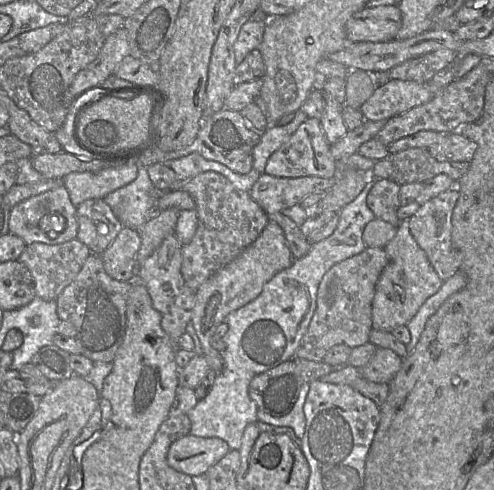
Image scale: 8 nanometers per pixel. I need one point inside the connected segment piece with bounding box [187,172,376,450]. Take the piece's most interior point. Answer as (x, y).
(266, 332)

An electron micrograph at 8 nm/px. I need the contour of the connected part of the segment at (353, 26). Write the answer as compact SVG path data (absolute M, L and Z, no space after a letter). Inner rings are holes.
M397 5L365 6L346 23L349 42L386 42L395 39L402 24Z

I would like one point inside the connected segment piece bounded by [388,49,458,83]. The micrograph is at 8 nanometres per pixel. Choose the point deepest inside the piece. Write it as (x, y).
(421, 69)

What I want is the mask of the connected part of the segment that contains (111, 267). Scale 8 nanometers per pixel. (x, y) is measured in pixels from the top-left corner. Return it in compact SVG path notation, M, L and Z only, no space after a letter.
M124 226L101 254L106 273L115 280L131 282L138 273L141 236L135 228Z

